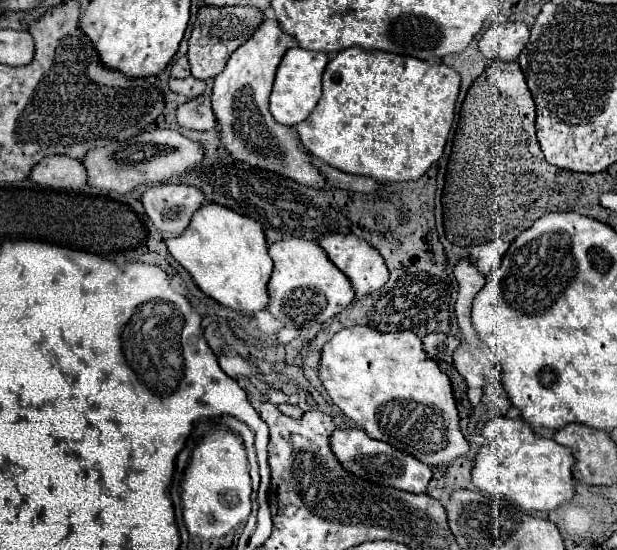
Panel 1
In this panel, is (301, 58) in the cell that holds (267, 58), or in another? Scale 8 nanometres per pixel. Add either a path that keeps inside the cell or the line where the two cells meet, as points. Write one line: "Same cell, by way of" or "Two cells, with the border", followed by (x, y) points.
Two cells, with the border (291, 127), (277, 123), (269, 111), (268, 104), (277, 67), (281, 59), (283, 59), (283, 55), (296, 44)

